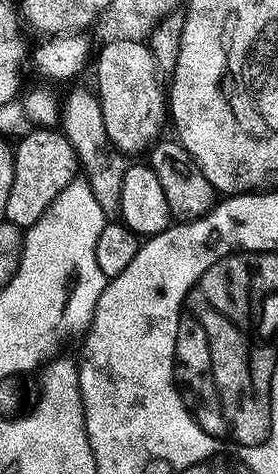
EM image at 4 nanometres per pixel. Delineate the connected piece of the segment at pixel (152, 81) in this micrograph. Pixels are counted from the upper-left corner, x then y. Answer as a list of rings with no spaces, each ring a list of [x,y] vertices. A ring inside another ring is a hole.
[[[115,40],[101,47],[95,54],[95,93],[103,108],[103,128],[107,128],[107,136],[122,155],[148,151],[162,137],[161,125],[167,122],[167,90],[163,82],[161,86],[157,61],[144,41]]]

